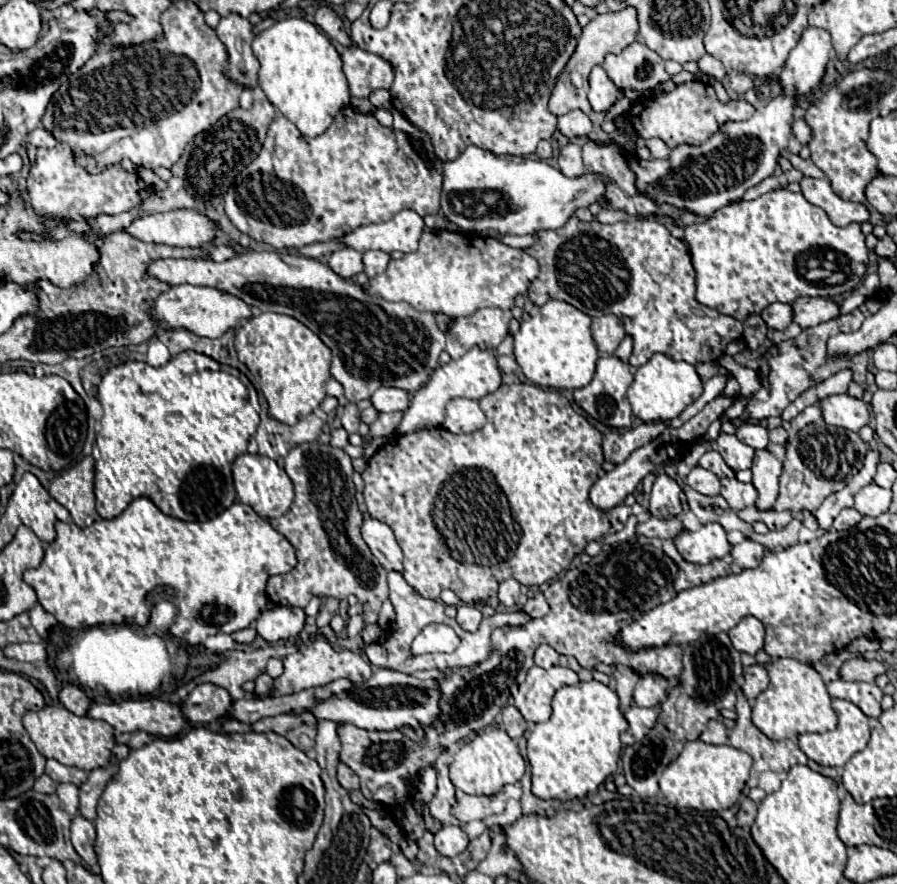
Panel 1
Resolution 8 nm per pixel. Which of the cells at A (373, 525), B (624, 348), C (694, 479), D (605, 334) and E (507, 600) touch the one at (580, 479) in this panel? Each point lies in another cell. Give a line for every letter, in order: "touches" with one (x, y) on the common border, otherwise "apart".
A: touches (394, 535)
B: apart
C: apart
D: apart
E: touches (508, 578)

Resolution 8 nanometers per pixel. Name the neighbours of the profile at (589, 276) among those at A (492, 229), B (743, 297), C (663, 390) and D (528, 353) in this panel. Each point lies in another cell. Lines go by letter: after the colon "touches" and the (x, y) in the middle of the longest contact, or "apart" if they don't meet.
A: touches (556, 228)
B: touches (695, 289)
C: touches (668, 357)
D: touches (570, 305)

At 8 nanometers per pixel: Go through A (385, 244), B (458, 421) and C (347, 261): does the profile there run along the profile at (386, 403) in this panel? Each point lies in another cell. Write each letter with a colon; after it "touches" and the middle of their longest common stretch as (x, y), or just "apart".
A: apart
B: apart
C: apart

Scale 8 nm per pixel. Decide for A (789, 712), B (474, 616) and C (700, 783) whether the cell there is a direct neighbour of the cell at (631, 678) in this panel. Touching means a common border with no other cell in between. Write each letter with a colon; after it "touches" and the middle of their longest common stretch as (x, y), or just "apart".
A: apart
B: apart
C: apart

